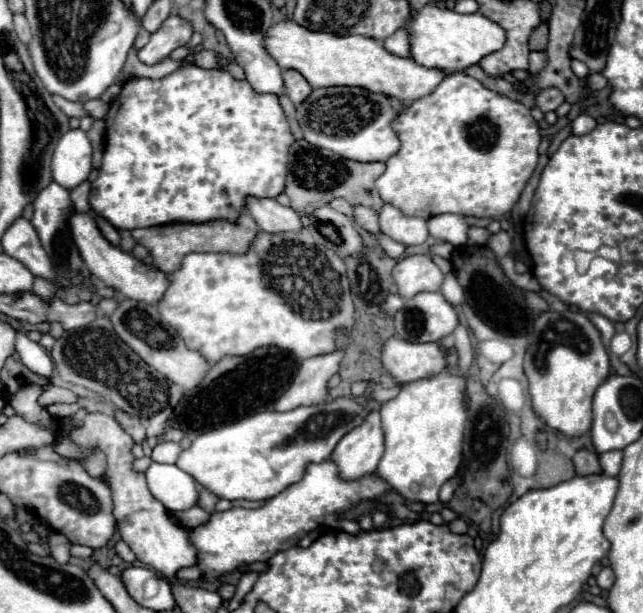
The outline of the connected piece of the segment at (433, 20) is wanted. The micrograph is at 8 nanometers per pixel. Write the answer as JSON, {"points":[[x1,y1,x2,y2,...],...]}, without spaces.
{"points":[[428,4,408,22,412,34,412,58,424,68,438,68,444,72,462,72,478,64,484,56,500,50,506,40,504,28,482,14,458,14,444,6]]}

